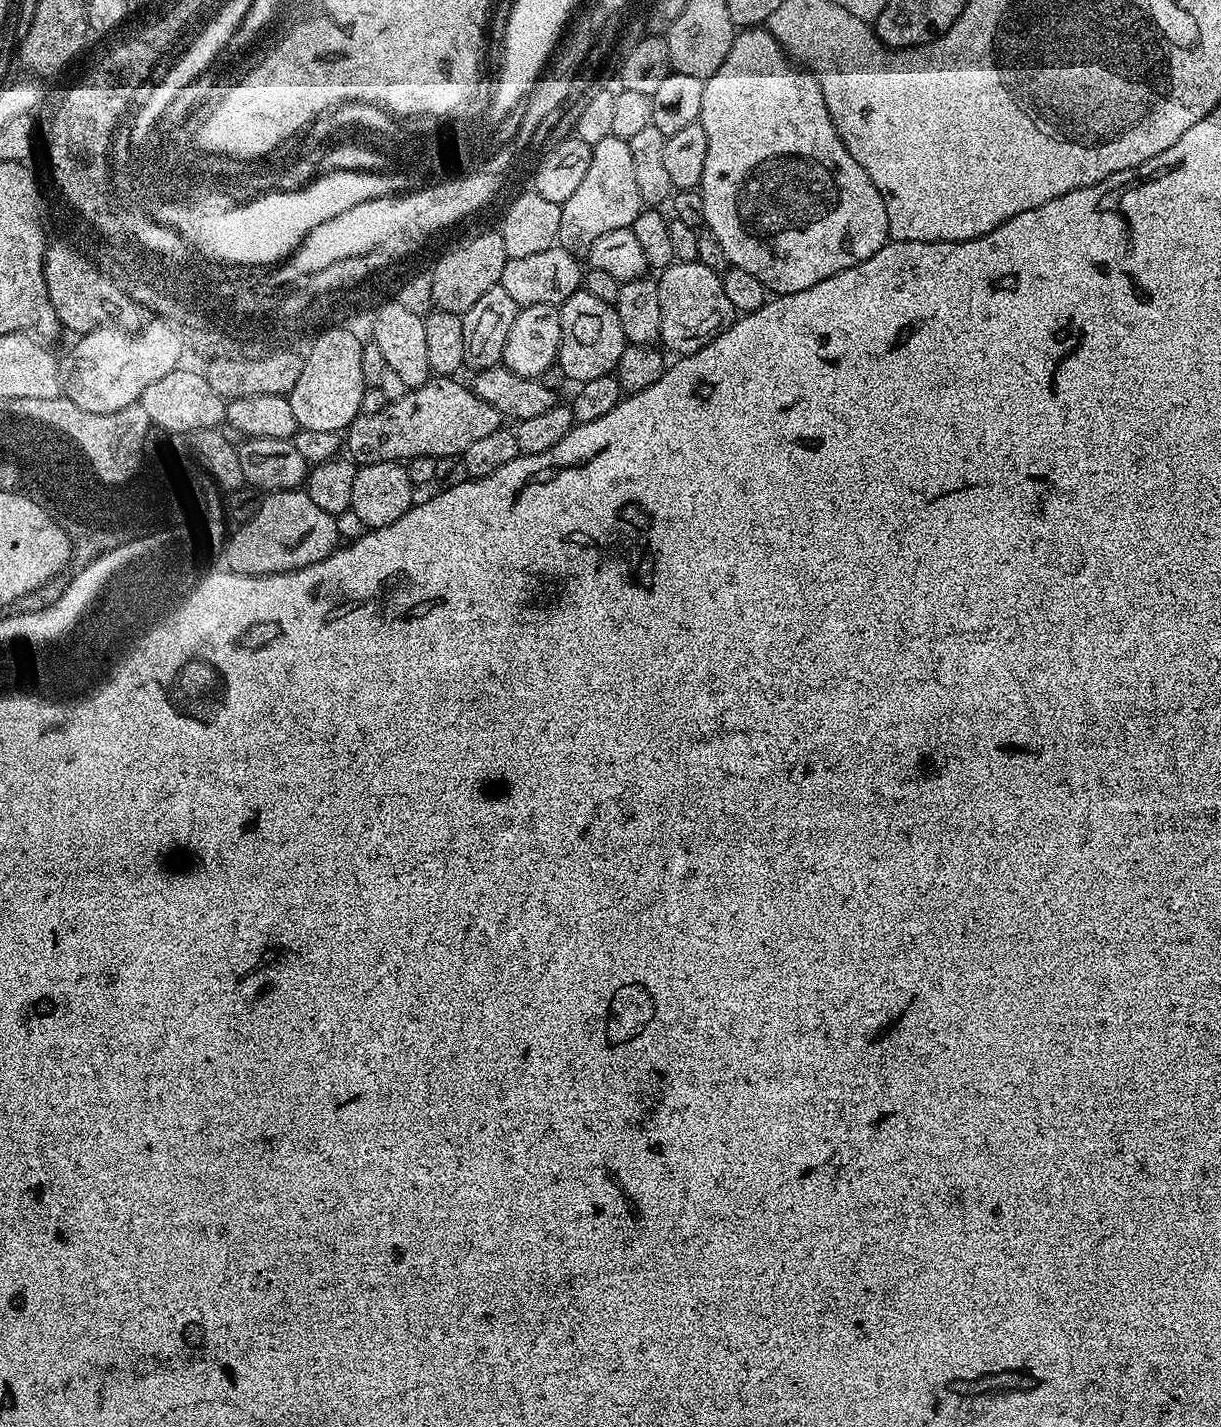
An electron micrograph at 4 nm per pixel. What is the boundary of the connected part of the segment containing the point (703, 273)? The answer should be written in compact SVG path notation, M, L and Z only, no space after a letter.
M674 262L663 269L658 276L658 294L662 302L659 343L669 353L680 352L676 354L681 357L701 352L709 342L731 328L738 318L734 305L726 298L721 273L699 262Z

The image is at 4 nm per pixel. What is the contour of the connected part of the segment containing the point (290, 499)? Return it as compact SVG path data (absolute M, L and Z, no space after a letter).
M289 490L287 492L274 492L265 495L262 502L261 509L258 510L253 517L248 518L247 521L241 523L236 529L237 532L227 537L226 543L222 551L222 560L225 560L227 571L237 572L238 574L246 574L247 576L269 576L270 574L278 574L279 572L296 572L299 568L310 566L314 562L322 562L332 552L335 552L338 547L338 541L341 539L338 530L336 529L336 517L331 516L326 510L321 510L319 506L308 497L307 491L304 490Z

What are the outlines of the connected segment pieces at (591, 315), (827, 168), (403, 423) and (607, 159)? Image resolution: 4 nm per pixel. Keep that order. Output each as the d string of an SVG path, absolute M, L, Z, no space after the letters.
M581 290L566 298L559 309L562 318L562 342L558 368L570 379L576 380L577 385L590 382L590 378L613 375L626 343L622 334L622 322L618 322L615 307L594 298L594 294Z
M763 27L749 28L741 31L732 43L730 54L713 76L704 81L704 111L702 123L706 130L706 170L702 172L699 192L706 205L706 228L726 250L729 265L750 270L758 282L762 282L769 293L785 296L798 290L810 290L814 282L822 282L822 278L830 278L842 270L850 270L850 266L858 266L866 262L882 246L889 243L888 223L886 222L886 206L882 202L882 194L874 182L870 182L870 174L854 162L854 154L846 150L834 122L830 118L830 110L826 108L826 98L818 86L815 75L797 66L786 55L780 43L773 38L771 32Z
M433 375L422 386L405 391L402 398L389 400L378 414L361 414L346 430L346 452L357 465L378 462L407 462L419 456L452 455L463 457L466 446L478 442L483 436L494 434L502 426L502 417L490 402L478 398L467 383L459 384L459 379L451 376Z
M610 135L602 138L602 142L592 145L592 161L590 170L586 172L586 178L582 178L578 190L566 198L566 202L560 205L562 210L562 226L558 226L558 244L566 251L573 254L586 254L600 238L610 234L612 230L631 228L632 223L642 211L640 195L638 194L638 181L634 175L634 161L630 155L628 141Z

